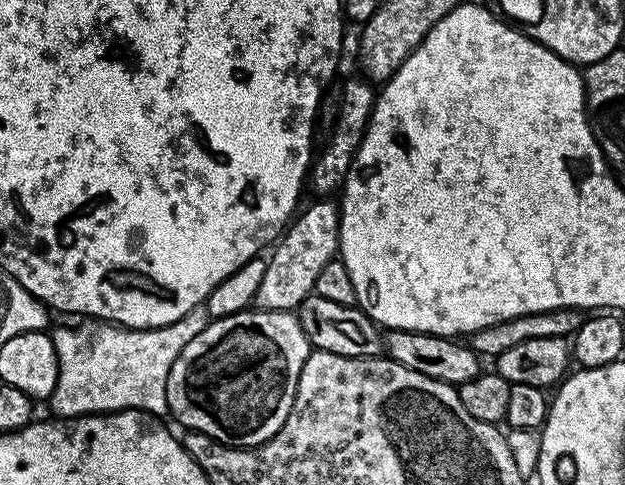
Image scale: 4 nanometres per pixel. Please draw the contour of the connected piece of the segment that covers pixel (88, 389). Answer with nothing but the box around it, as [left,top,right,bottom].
[48,307,208,419]

